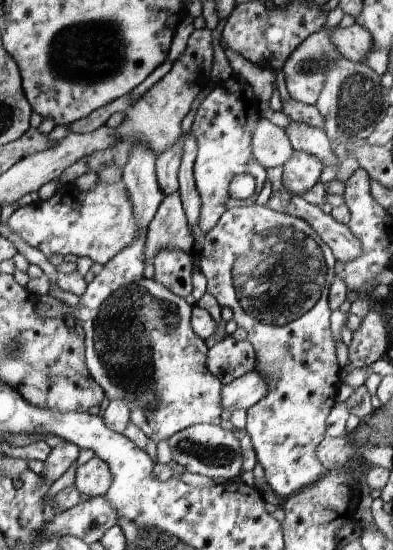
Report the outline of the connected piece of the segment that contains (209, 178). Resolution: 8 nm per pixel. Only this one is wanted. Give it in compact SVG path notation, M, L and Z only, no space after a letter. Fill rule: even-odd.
M240 75L228 80L222 88L215 87L200 104L196 119L190 131L197 139L197 158L193 167L195 186L201 199L199 226L206 235L210 229L219 224L219 219L226 210L237 205L254 203L266 183L268 170L264 169L251 152L251 137L257 121L262 117L253 90ZM251 172L256 180L256 194L244 201L230 198L229 187L234 176Z

